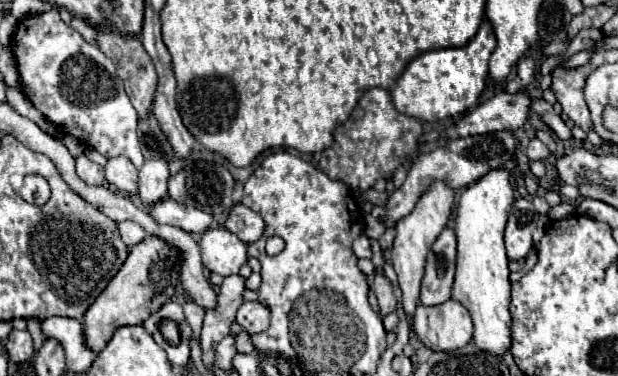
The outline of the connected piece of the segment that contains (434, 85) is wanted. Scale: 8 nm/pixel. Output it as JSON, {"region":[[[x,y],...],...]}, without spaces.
{"region":[[[488,20],[480,24],[478,34],[462,48],[446,48],[424,52],[414,58],[402,76],[396,80],[392,90],[394,106],[418,120],[442,120],[468,112],[480,98],[486,88],[488,78],[488,60],[496,48],[496,36]]]}

